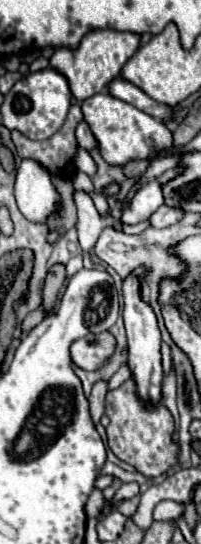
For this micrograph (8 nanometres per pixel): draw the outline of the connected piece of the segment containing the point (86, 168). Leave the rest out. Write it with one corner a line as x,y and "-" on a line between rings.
77,148
73,162
75,162
75,166
77,166
81,172
85,172
85,174
89,174
89,176
93,176
93,174
95,174
95,162
93,162
93,158
89,156
89,152
87,152
87,150

